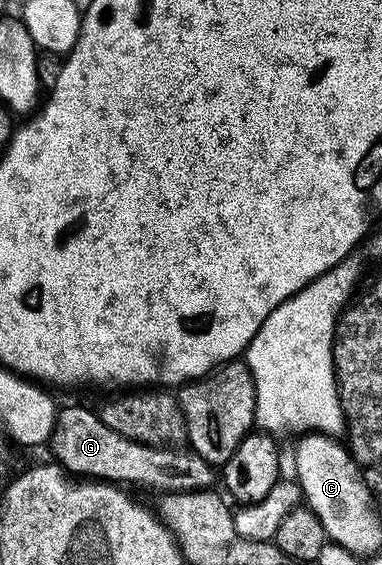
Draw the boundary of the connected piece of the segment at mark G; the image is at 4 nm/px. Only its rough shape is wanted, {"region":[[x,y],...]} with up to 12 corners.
{"region":[[61,405],[47,442],[66,474],[212,490],[188,447],[144,445],[100,412]]}

